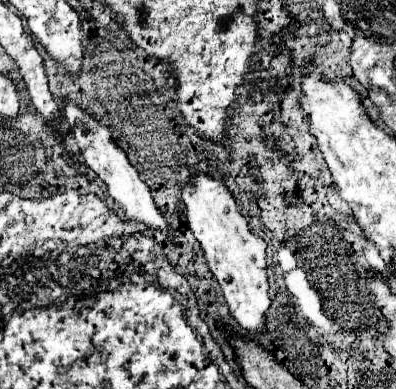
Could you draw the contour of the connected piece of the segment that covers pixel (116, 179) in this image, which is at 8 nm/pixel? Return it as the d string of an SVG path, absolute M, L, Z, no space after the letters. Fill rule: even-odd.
M66 102L64 116L66 116L68 124L72 126L74 138L76 138L76 142L78 142L78 146L80 146L80 152L82 152L82 156L84 156L86 166L90 166L90 168L94 170L94 174L106 184L108 194L114 198L114 202L116 202L118 206L122 206L126 218L132 220L132 222L142 222L142 224L146 224L148 228L162 232L162 234L166 236L166 240L172 242L170 228L168 228L164 216L158 212L158 208L156 208L156 204L154 204L154 200L152 200L150 188L142 182L142 178L140 178L140 174L136 172L136 168L130 166L124 150L114 144L114 140L110 138L108 128L102 126L100 122L96 122L96 120L94 120L92 116L88 116L80 106L76 106L76 104L72 104L72 102Z

